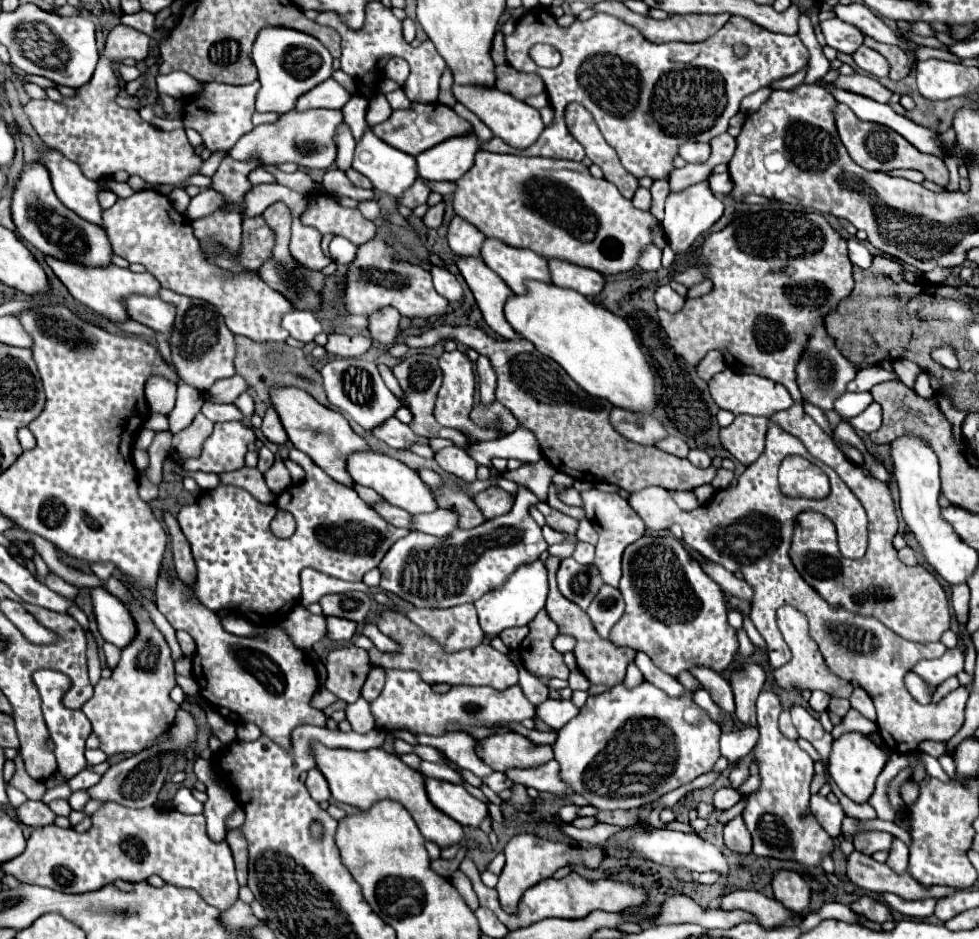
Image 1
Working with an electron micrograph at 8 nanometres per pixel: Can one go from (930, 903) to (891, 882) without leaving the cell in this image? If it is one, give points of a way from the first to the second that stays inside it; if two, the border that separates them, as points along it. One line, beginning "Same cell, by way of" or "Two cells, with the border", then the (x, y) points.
Two cells, with the border (881, 894), (885, 892), (893, 893), (894, 895), (898, 895), (900, 899), (904, 899), (904, 901), (923, 900), (925, 898), (938, 899)

